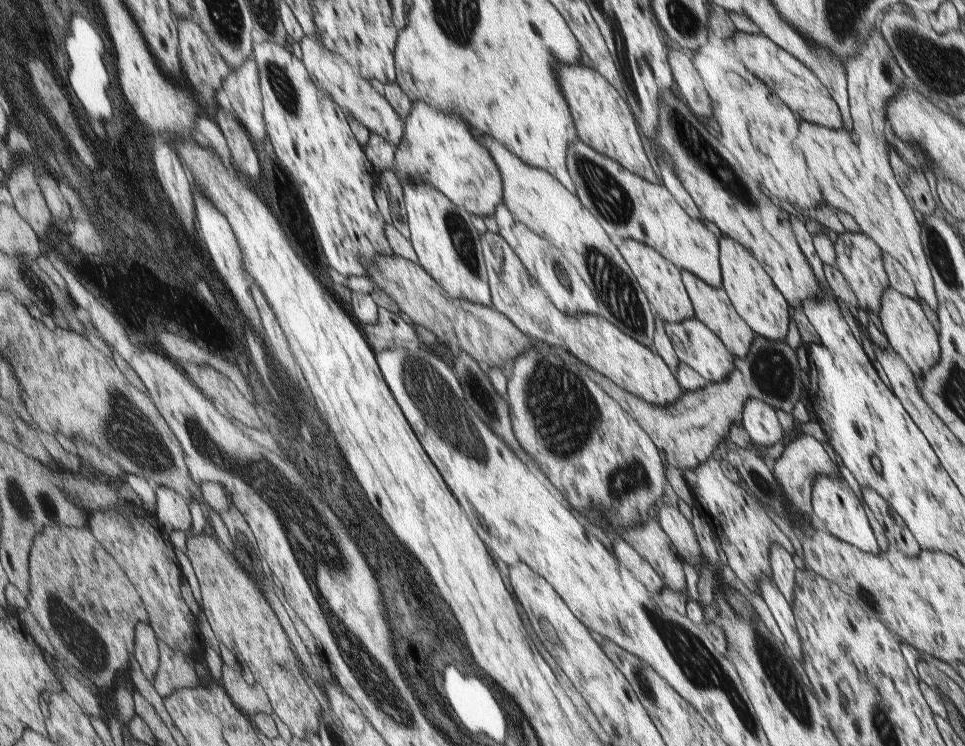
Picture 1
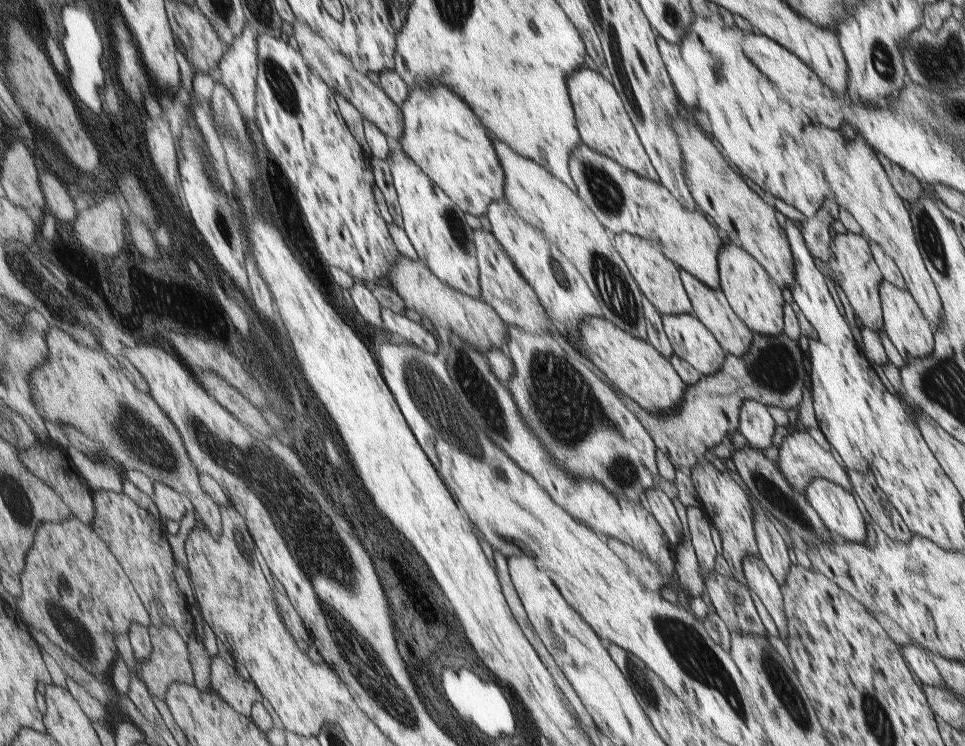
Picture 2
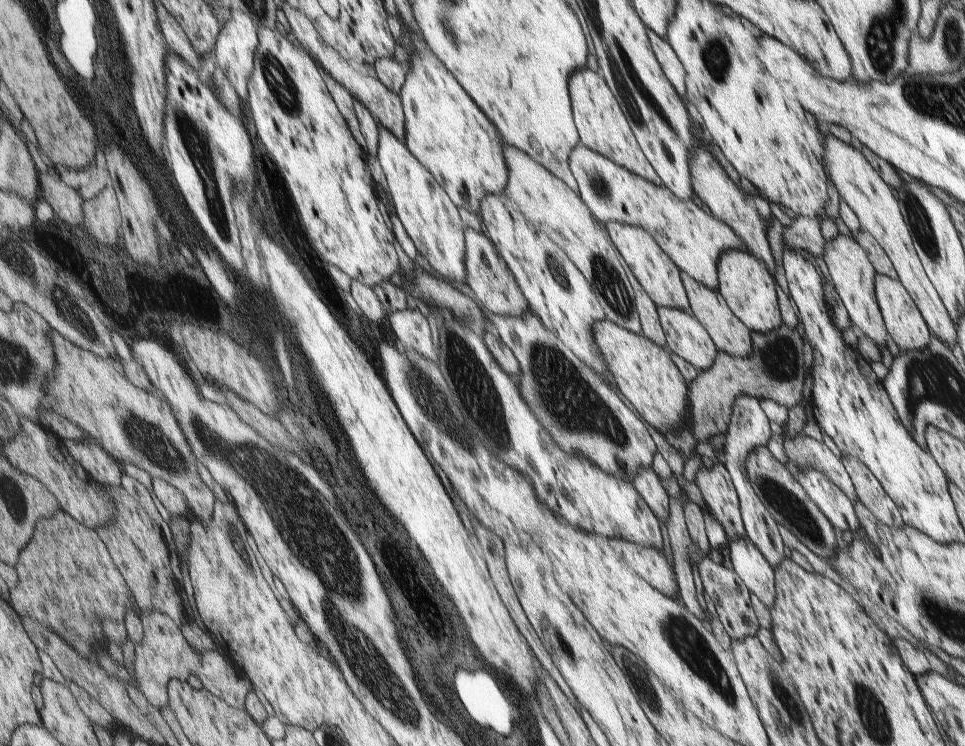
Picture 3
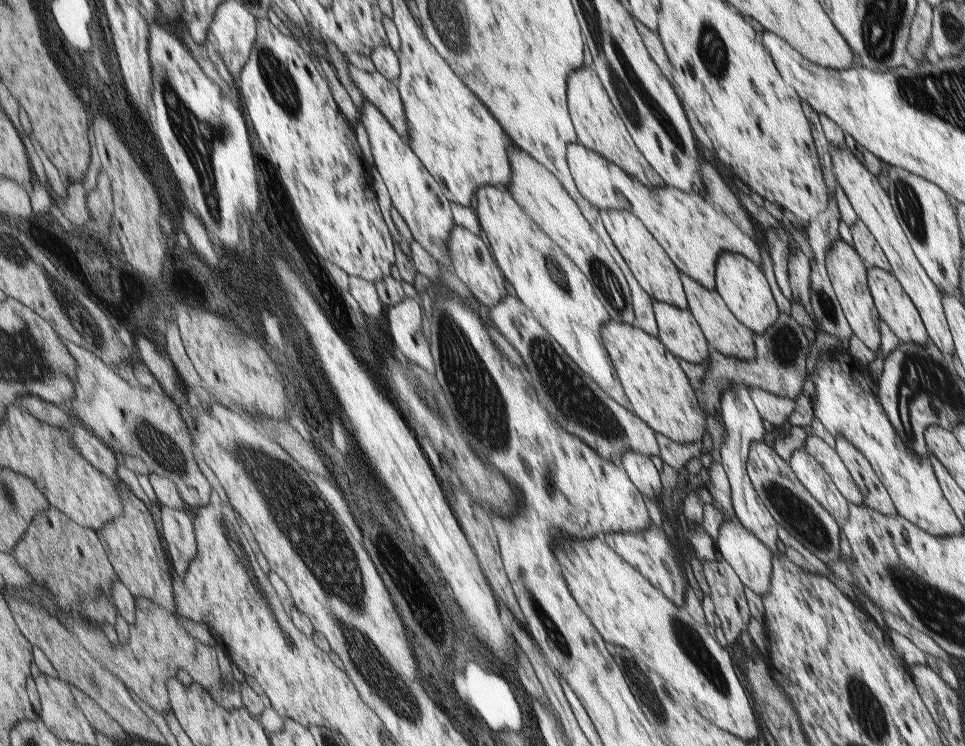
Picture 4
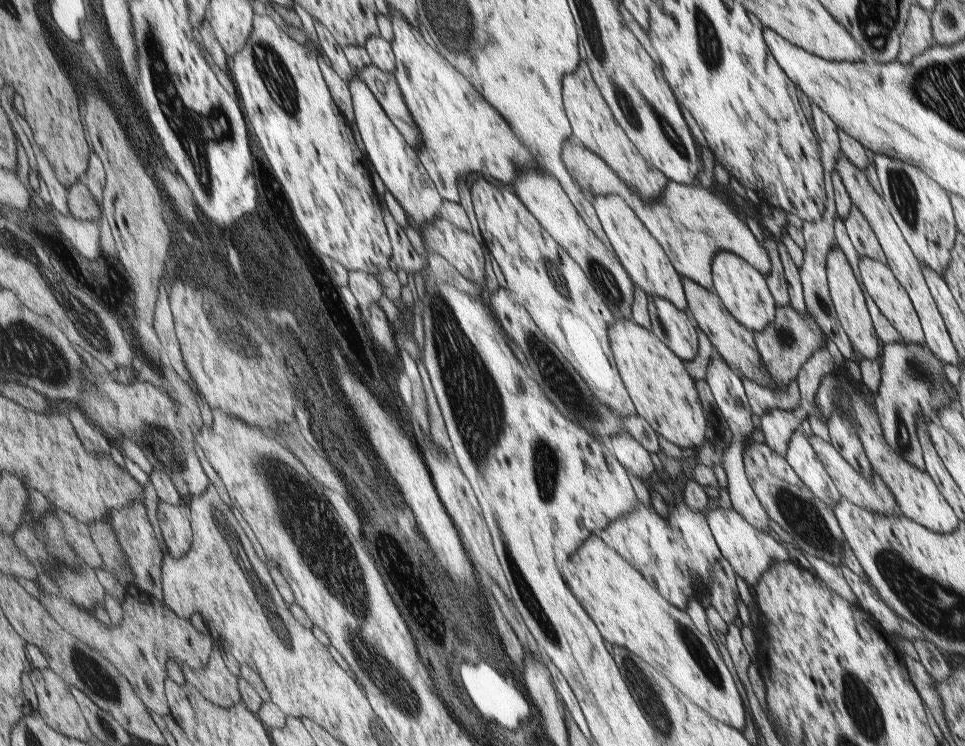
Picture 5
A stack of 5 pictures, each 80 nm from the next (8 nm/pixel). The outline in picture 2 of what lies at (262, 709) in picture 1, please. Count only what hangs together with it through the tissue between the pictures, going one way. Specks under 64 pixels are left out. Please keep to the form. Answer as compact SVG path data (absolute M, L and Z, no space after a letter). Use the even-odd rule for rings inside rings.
M220 656L210 659L210 686L237 712L252 717L253 704L263 702L262 691L253 680L246 680Z

